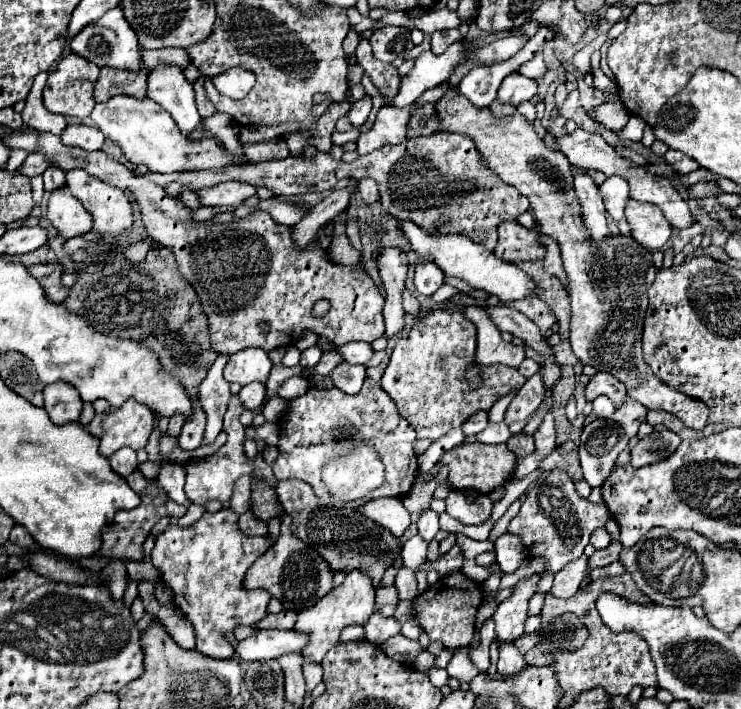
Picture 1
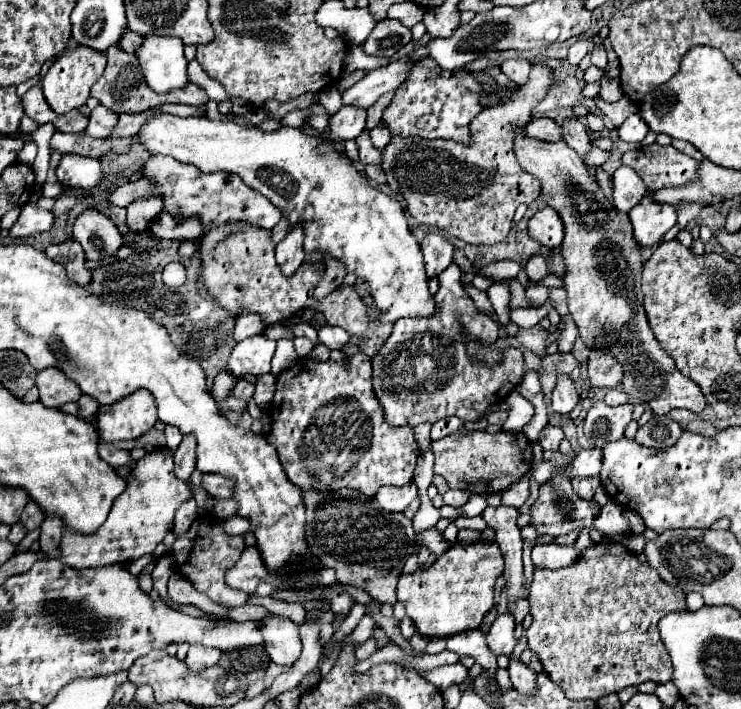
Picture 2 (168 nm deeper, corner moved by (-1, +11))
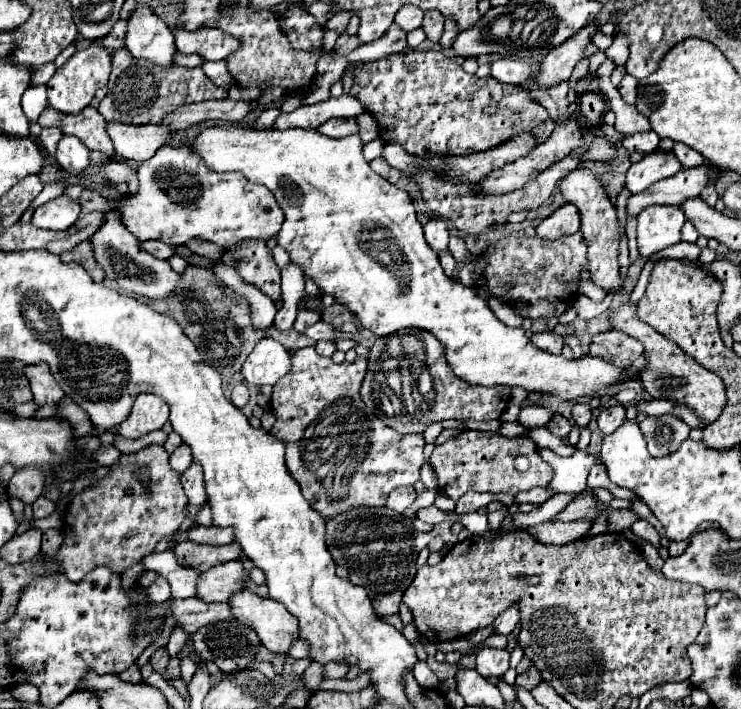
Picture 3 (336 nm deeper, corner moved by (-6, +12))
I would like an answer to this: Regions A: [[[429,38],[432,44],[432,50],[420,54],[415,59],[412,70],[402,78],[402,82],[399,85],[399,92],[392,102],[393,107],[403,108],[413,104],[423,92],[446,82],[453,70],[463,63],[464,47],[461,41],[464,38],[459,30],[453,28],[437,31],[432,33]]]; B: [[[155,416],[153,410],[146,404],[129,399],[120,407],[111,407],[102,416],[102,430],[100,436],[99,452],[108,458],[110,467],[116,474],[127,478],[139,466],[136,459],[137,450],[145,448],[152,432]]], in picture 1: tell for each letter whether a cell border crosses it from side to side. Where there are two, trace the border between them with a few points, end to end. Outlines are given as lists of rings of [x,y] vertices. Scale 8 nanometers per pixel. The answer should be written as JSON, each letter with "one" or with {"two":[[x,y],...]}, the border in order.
{"A":{"two":[[460,41],[452,43],[439,54],[430,51]]},"B":{"two":[[135,451],[130,447],[124,446],[107,457]]}}

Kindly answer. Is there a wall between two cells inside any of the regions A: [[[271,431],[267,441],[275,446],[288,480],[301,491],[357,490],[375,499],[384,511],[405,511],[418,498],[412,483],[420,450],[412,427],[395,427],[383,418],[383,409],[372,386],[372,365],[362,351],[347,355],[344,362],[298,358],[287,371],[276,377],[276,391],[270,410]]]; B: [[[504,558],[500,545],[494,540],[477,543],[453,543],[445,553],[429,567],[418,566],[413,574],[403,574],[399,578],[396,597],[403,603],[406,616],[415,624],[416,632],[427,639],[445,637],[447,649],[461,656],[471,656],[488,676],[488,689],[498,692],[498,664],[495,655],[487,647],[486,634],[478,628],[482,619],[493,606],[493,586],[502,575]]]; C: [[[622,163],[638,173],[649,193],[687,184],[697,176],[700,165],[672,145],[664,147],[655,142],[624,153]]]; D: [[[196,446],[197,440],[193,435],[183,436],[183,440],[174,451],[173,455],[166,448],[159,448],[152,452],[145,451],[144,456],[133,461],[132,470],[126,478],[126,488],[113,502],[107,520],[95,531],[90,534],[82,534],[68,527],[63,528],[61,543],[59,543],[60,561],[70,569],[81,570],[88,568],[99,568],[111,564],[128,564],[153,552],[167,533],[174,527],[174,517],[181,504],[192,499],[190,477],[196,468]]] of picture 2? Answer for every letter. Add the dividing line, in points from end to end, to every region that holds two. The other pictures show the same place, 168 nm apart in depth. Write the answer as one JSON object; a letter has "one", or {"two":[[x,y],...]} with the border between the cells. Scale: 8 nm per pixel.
{"A":{"two":[[411,482],[409,481],[400,486],[385,485],[374,494],[374,497]]},"B":{"two":[[477,630],[462,630],[452,634],[447,639]]},"C":"one","D":{"two":[[172,455],[174,474],[189,484]]}}

